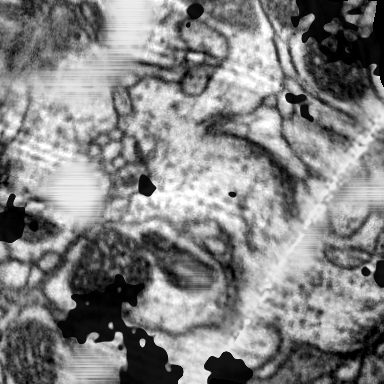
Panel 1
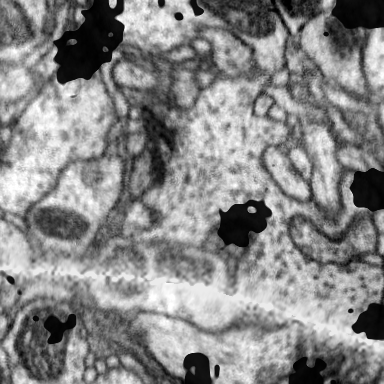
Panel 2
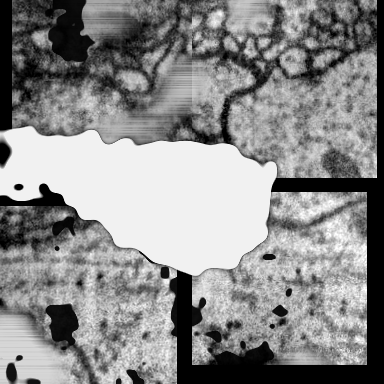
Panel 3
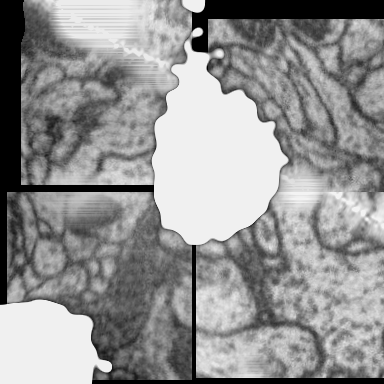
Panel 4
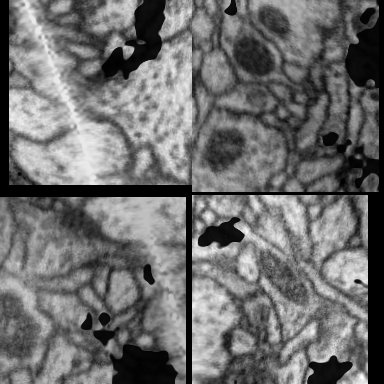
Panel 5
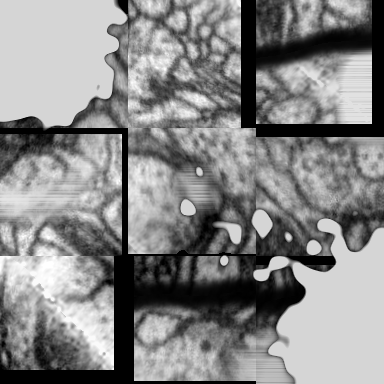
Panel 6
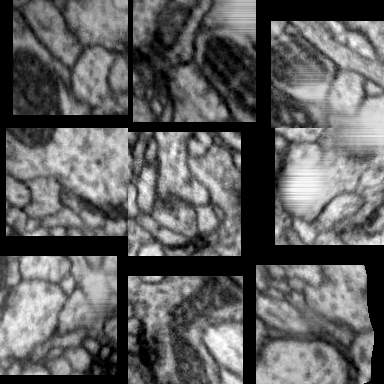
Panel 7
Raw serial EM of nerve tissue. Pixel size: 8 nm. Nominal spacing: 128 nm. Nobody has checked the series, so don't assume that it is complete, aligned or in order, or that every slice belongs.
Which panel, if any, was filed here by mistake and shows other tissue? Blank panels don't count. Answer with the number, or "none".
3

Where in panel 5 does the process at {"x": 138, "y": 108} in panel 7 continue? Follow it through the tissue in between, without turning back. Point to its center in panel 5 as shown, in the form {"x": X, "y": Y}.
{"x": 68, "y": 312}

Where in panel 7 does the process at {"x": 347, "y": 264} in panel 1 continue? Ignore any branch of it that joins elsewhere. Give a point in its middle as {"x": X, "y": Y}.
{"x": 365, "y": 158}

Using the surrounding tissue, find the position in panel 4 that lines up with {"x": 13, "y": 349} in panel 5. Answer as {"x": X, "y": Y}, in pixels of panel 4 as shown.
{"x": 41, "y": 132}

